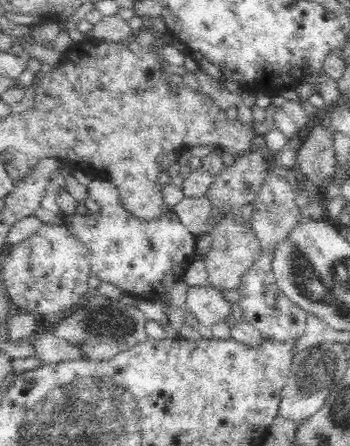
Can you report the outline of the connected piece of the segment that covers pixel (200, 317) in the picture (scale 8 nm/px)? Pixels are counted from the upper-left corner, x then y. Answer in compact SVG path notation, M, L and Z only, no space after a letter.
M210 282L189 287L185 304L195 314L197 323L205 326L226 324L228 318L234 314L233 303L226 298L224 289Z

